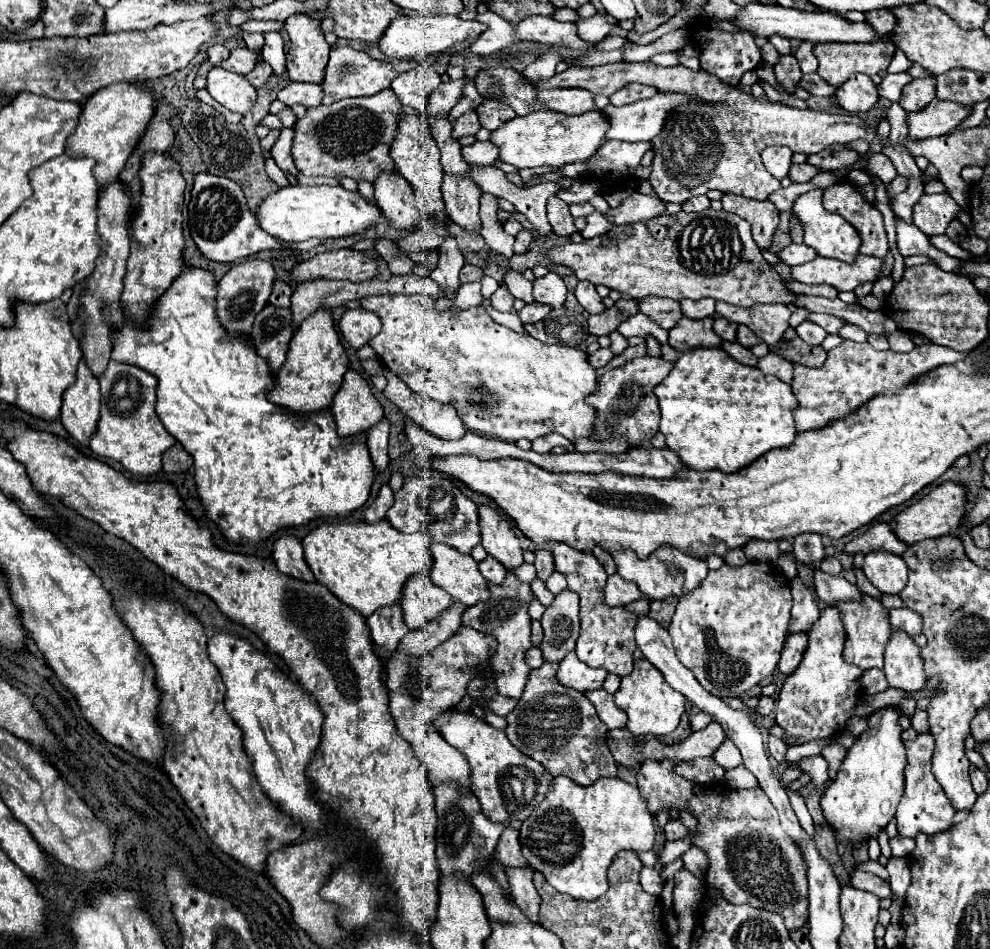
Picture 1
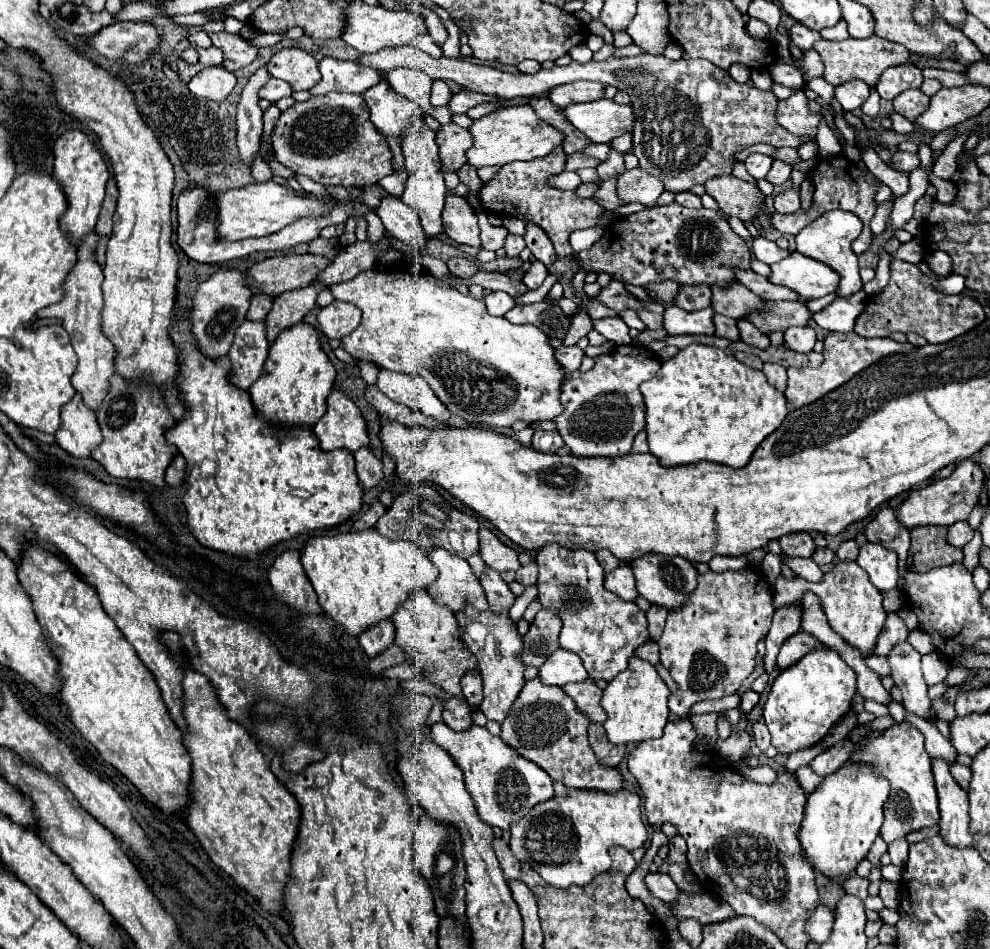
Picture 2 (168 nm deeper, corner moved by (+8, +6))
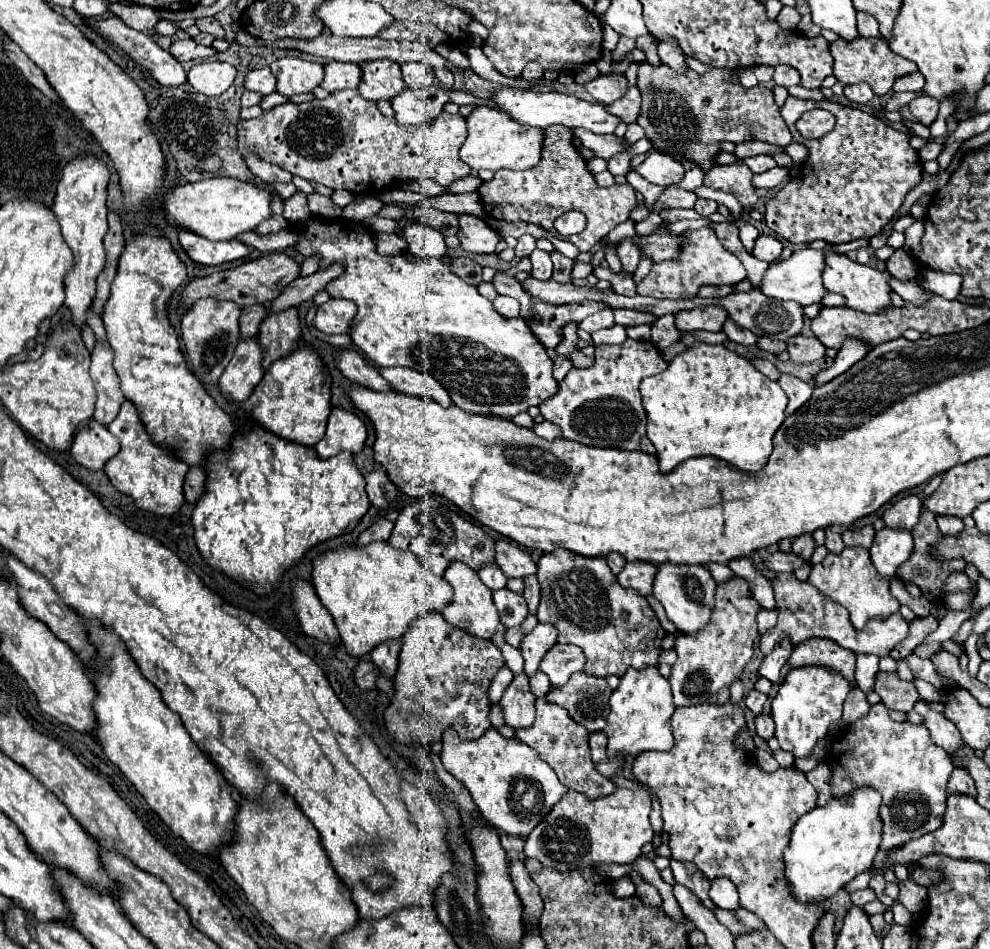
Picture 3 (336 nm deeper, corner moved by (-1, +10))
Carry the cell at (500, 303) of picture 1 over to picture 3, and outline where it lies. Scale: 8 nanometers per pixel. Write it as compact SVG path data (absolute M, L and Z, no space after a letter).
M499 295L495 301L493 301L493 307L497 313L501 313L503 317L519 317L519 303L513 299L513 297L505 297L505 295Z

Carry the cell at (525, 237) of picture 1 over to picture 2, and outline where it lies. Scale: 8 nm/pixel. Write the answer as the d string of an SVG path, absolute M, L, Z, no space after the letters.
M508 235L506 237L506 245L504 245L504 251L506 251L506 255L508 257L518 257L520 255L520 251L526 247L526 243L524 243L524 239L520 237L520 235Z

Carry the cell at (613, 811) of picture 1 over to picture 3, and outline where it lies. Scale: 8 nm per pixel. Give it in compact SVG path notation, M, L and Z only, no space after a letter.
M569 789L555 809L529 833L525 855L557 871L589 867L593 863L633 863L641 855L641 847L653 839L649 813L651 797L643 789L617 789L601 801L589 801Z

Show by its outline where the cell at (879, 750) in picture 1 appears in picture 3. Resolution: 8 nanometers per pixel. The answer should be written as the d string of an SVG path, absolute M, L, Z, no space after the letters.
M855 789L849 797L829 799L825 807L805 813L793 827L789 847L783 851L783 875L799 903L833 897L845 883L869 871L881 843L881 795L875 789Z

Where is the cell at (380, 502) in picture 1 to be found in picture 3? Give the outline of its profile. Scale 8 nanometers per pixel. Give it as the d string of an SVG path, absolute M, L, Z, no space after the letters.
M381 517L377 523L373 523L359 539L357 539L357 545L359 547L365 547L373 541L387 541L389 535L391 535L391 529L393 529L393 523L385 517Z

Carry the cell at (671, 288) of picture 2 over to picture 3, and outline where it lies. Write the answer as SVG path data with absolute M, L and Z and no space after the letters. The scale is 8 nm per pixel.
M701 227L683 233L677 259L653 263L651 271L643 277L641 283L637 283L637 293L657 299L693 299L703 285L737 285L743 279L745 267L741 261L737 261L737 257L717 241L713 229Z

